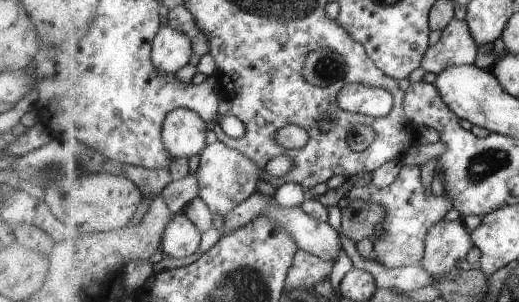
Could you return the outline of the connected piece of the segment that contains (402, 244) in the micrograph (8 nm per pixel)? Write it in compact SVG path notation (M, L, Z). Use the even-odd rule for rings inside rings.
M405 165L399 174L395 174L395 180L385 188L376 187L372 183L368 186L352 187L348 197L352 201L364 200L385 207L387 216L381 223L385 234L373 237L373 258L390 269L420 265L430 228L442 221L442 217L446 217L446 213L454 208L453 199L450 199L446 191L440 196L431 194L426 197L426 187L422 183L419 166Z

